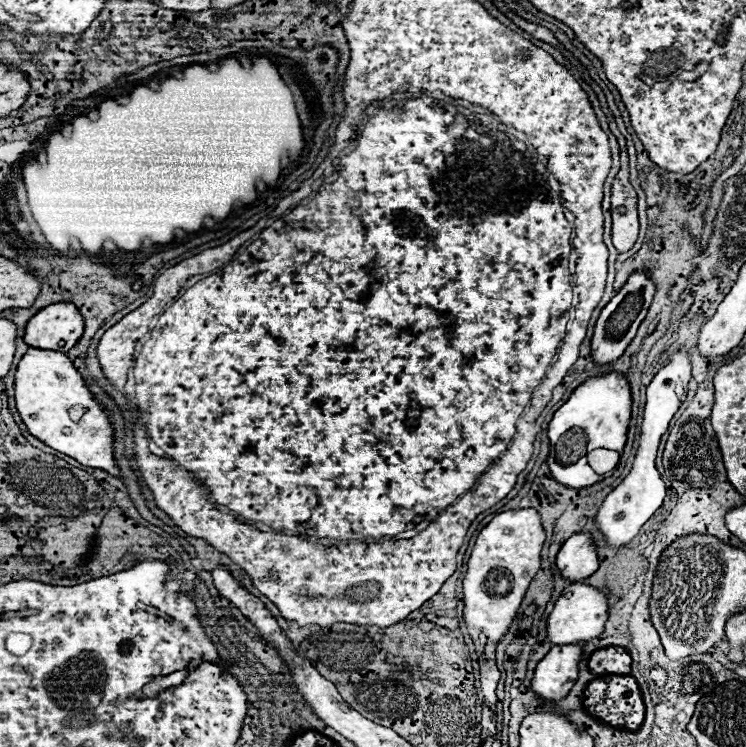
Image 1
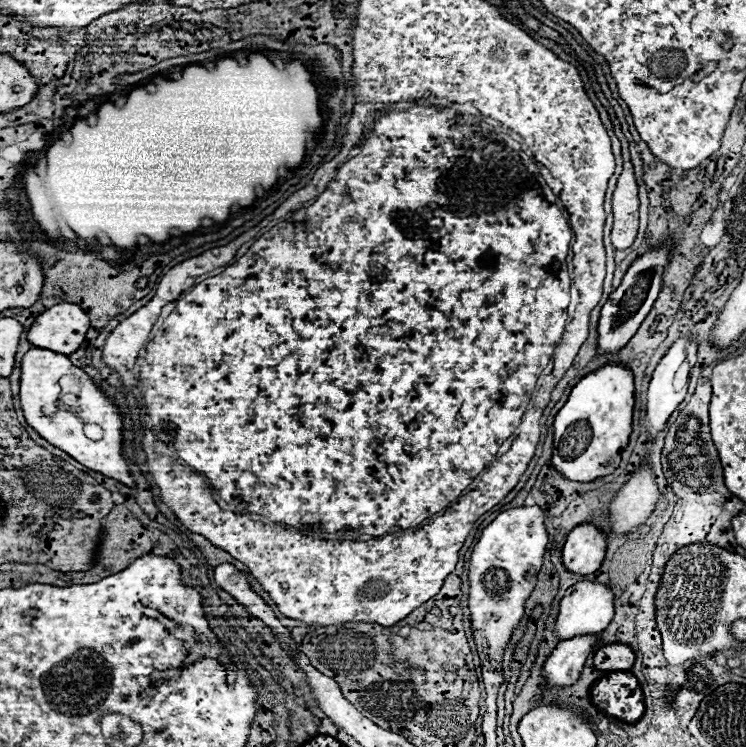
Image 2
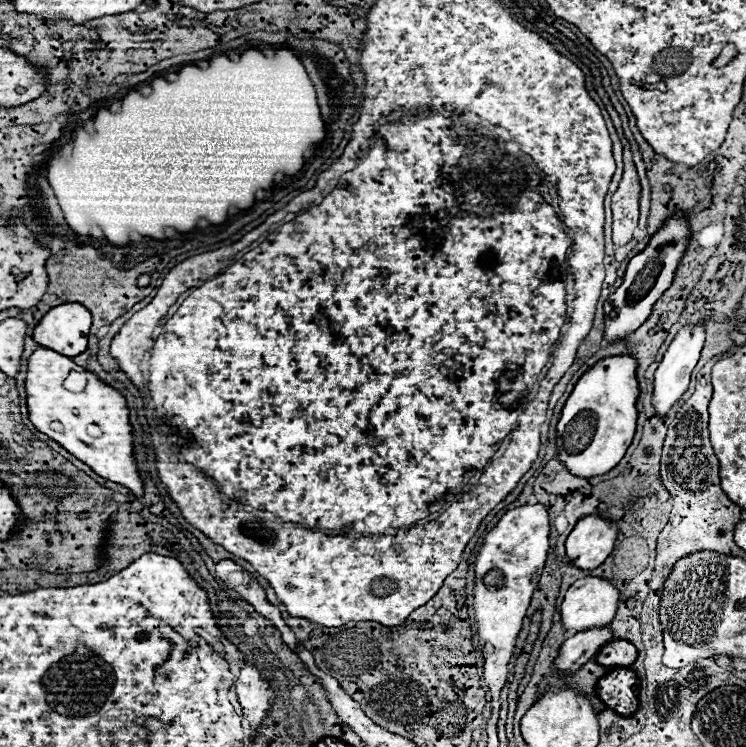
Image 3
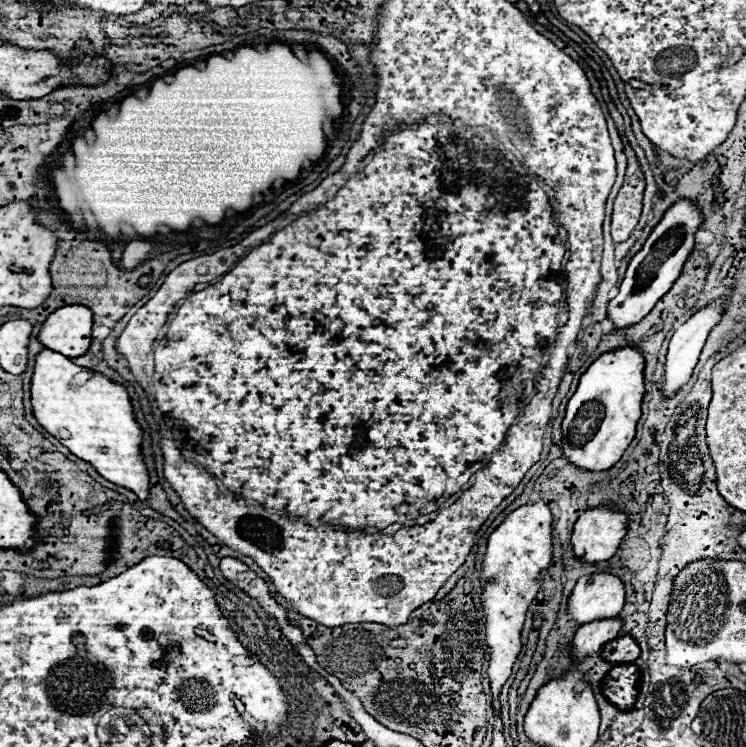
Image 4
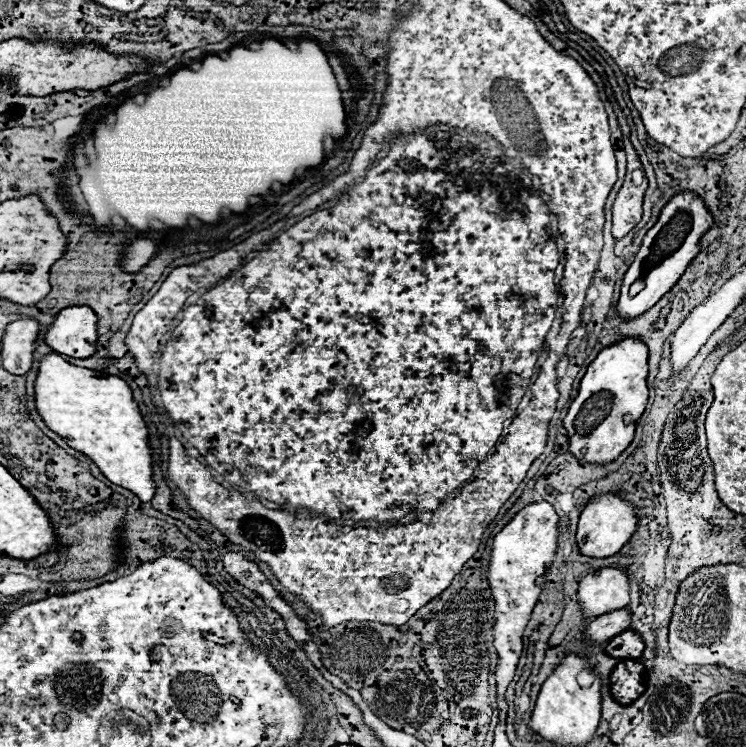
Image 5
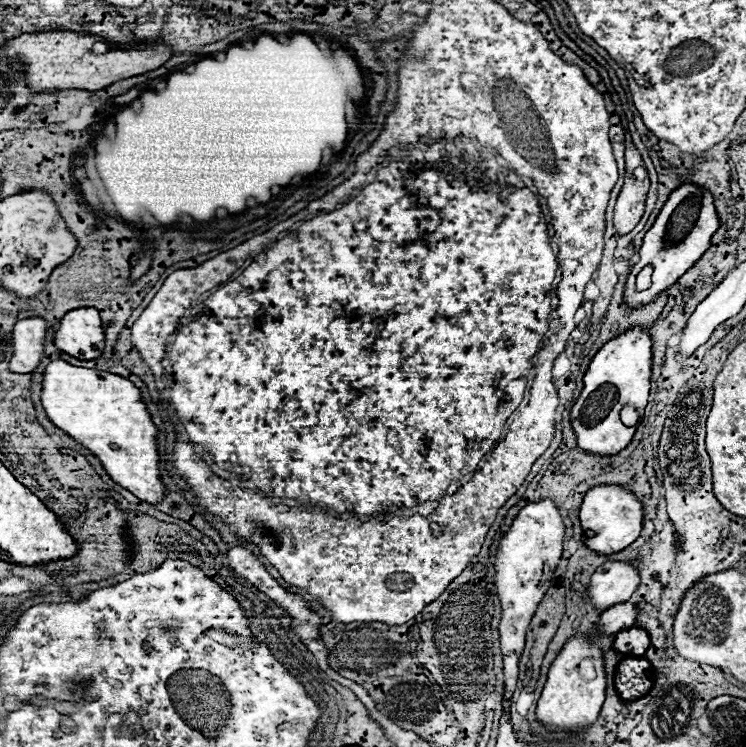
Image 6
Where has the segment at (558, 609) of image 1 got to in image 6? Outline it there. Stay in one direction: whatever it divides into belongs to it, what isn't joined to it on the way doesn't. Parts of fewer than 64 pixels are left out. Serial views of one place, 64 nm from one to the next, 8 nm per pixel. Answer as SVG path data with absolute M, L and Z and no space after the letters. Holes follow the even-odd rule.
M606 562L590 578L586 588L588 600L596 610L608 610L628 602L638 588L638 572L626 562Z

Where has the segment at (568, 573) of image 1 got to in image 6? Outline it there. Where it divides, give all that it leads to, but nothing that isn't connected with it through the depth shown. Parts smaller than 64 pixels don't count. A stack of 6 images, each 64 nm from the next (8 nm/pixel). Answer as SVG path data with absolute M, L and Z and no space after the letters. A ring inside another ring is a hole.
M596 486L588 490L580 508L580 526L584 532L586 548L590 548L596 554L614 554L618 550L624 550L640 534L642 516L642 504L630 490L622 486Z

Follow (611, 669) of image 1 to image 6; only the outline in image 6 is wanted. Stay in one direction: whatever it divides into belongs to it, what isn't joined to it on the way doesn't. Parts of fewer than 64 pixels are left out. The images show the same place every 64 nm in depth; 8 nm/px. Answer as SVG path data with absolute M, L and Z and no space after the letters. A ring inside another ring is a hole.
M630 628L624 630L622 634L616 634L612 650L616 650L618 654L628 654L628 656L642 656L650 646L650 640L646 638L644 630L638 628Z

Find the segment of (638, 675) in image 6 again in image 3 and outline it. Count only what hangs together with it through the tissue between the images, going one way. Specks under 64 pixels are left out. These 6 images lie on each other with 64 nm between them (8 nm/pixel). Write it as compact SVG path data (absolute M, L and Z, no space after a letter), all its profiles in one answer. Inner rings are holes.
M616 668L602 676L596 686L596 694L620 716L634 716L634 712L638 712L640 686L632 668Z

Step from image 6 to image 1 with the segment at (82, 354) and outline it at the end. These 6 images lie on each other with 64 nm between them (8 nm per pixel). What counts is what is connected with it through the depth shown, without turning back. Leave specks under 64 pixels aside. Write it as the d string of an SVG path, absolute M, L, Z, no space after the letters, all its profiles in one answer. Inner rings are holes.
M50 304L38 310L26 324L24 340L32 348L68 352L84 332L84 320L74 304Z

